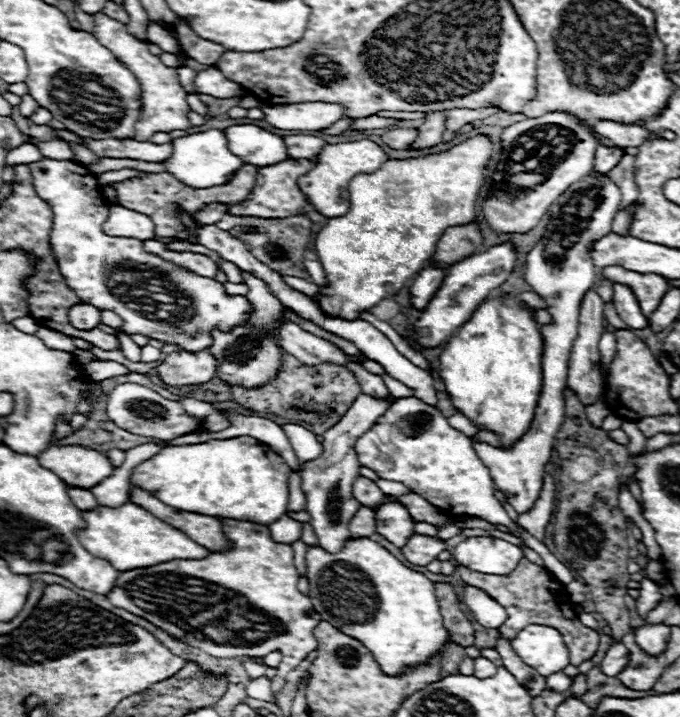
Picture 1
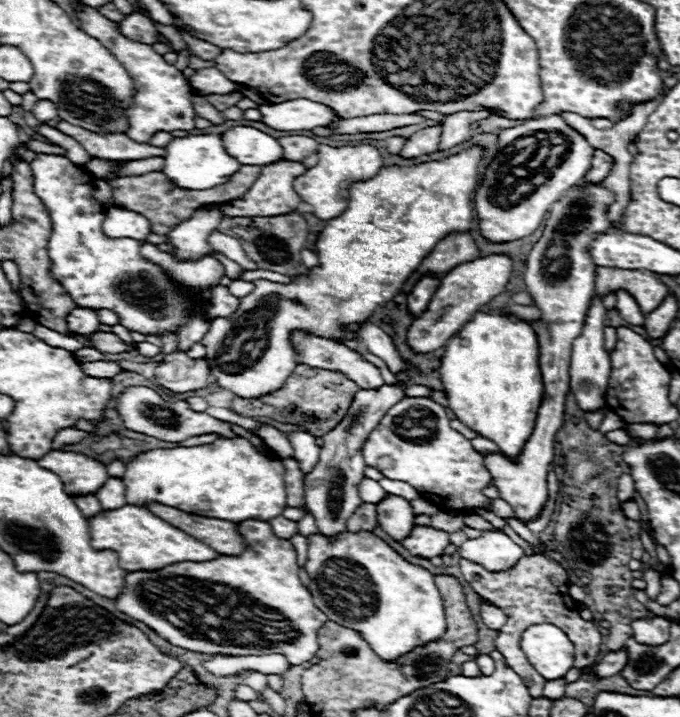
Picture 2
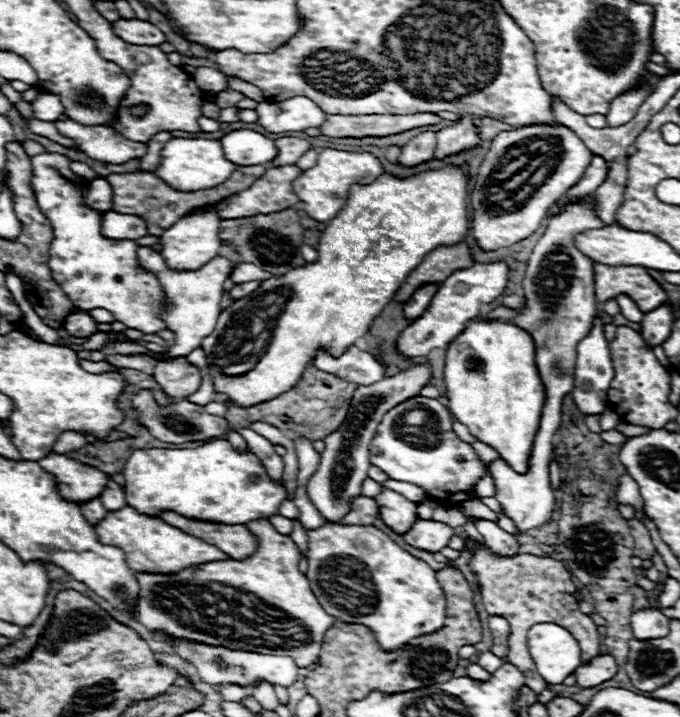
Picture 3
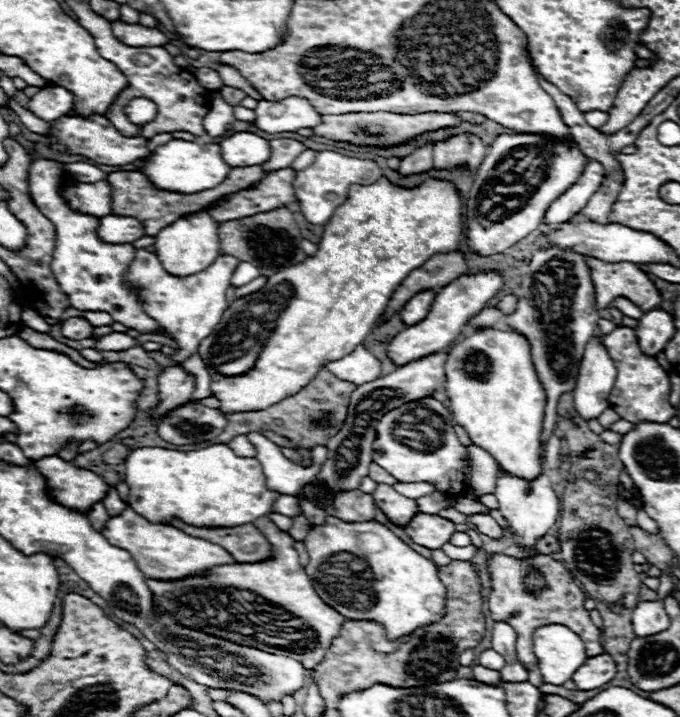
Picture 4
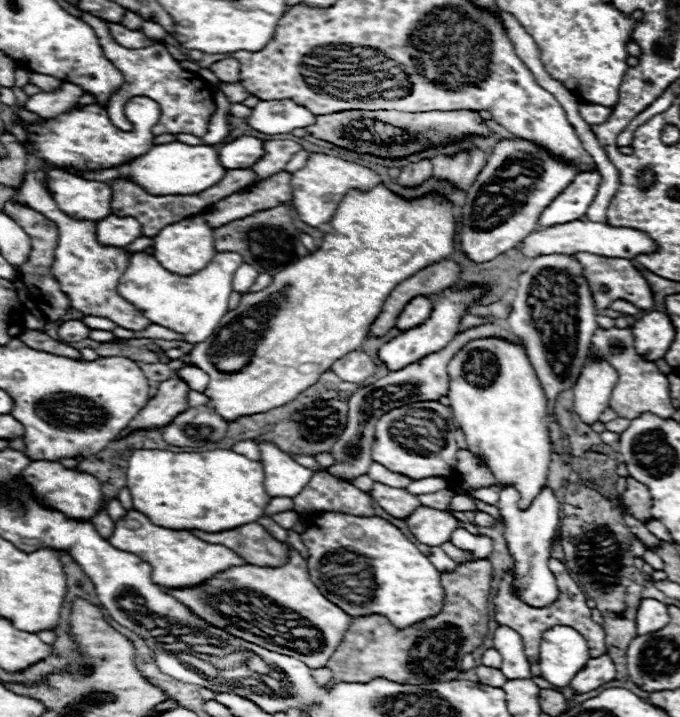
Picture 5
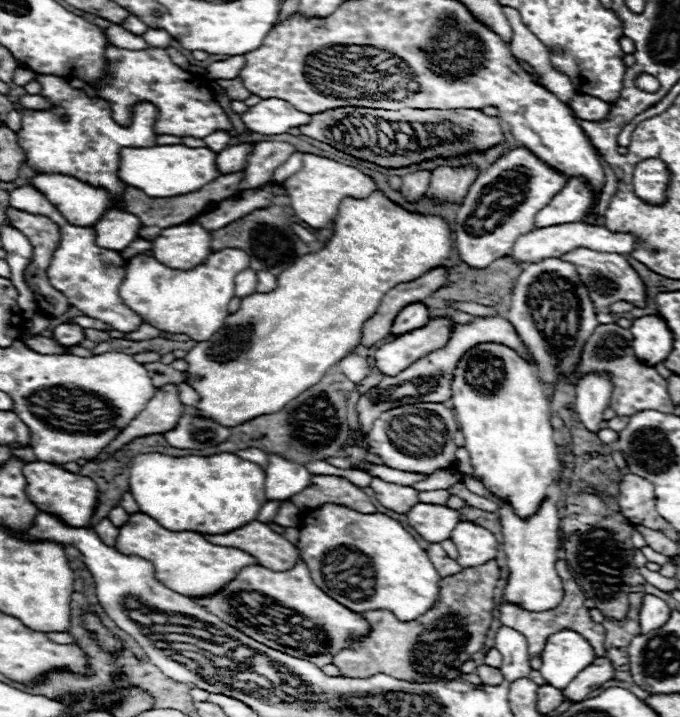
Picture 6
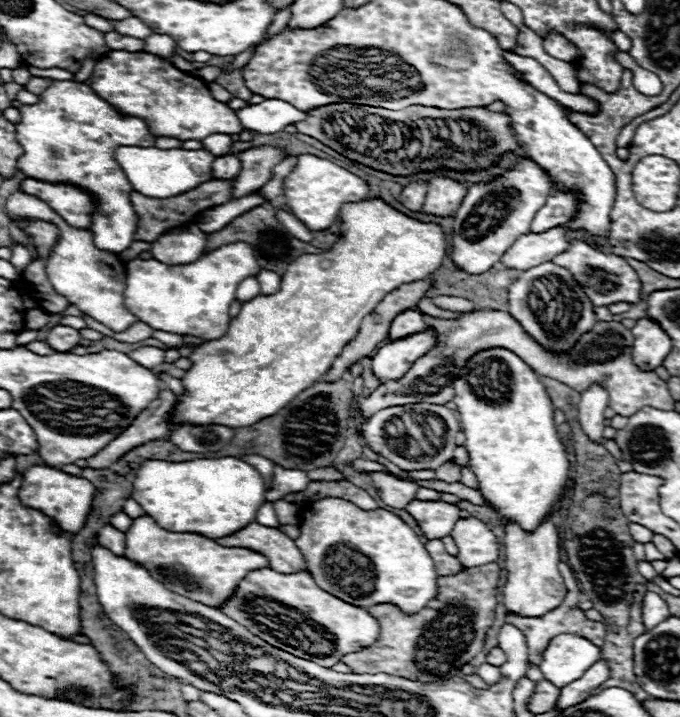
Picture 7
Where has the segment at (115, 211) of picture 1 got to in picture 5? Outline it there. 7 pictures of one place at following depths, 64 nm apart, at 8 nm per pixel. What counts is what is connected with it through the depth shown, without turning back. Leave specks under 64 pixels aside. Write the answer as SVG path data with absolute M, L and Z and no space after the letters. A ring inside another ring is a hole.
M110 214L102 220L98 220L96 234L98 234L100 244L124 248L124 246L128 246L130 242L134 242L136 238L142 236L142 226L132 216L114 216L114 214Z

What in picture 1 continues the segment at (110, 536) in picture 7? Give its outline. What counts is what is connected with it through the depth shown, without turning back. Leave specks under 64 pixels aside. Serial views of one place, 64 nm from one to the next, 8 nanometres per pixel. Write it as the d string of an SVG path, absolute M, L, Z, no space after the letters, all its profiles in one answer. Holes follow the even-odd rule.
M66 486L66 492L70 496L70 500L80 508L80 510L90 510L94 506L98 506L98 502L94 500L92 492L90 490L84 490L84 488L72 488L72 486Z

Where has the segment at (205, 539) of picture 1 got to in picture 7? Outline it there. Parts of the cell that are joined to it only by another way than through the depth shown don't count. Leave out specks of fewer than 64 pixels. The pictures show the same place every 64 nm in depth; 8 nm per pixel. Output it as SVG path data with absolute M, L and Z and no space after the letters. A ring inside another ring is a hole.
M252 522L230 536L216 538L216 542L232 548L248 548L252 552L260 552L262 556L268 556L268 568L276 572L292 574L306 568L304 556L296 548L294 540L290 540L278 528L268 528L258 522Z

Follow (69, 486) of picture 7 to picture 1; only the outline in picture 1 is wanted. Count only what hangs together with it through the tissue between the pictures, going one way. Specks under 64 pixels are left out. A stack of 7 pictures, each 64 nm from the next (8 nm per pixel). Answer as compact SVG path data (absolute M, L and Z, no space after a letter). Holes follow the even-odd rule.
M50 446L40 452L38 460L66 484L78 488L92 488L114 472L114 466L104 454L84 446Z

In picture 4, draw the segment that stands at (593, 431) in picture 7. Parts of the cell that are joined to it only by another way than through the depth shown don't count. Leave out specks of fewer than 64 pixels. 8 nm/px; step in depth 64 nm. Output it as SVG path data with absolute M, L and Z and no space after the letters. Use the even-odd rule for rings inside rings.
M598 336L588 340L584 348L584 360L580 360L580 372L576 378L574 408L584 418L598 418L608 408L608 396L614 388L616 368Z

